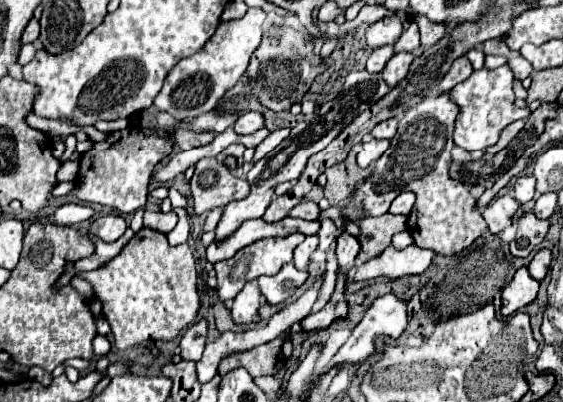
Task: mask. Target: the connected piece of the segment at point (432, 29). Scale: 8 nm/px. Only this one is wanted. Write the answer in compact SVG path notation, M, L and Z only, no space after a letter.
M418 16L418 26L420 26L420 36L422 36L422 46L432 46L438 42L438 38L444 36L446 24L438 24L428 20L426 16Z

